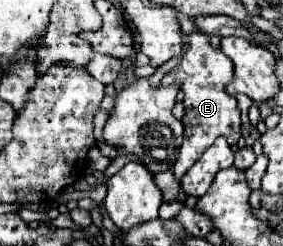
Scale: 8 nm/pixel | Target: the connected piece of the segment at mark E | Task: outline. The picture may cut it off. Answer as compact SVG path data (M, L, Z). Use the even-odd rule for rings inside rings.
M202 32L188 34L188 50L178 66L174 66L164 78L164 84L178 84L184 92L184 142L180 146L180 156L172 166L176 182L186 174L186 170L202 156L202 152L214 144L218 136L224 136L228 144L236 144L240 138L240 112L236 108L236 98L224 92L224 86L234 78L232 60L220 50L212 48L208 36Z

